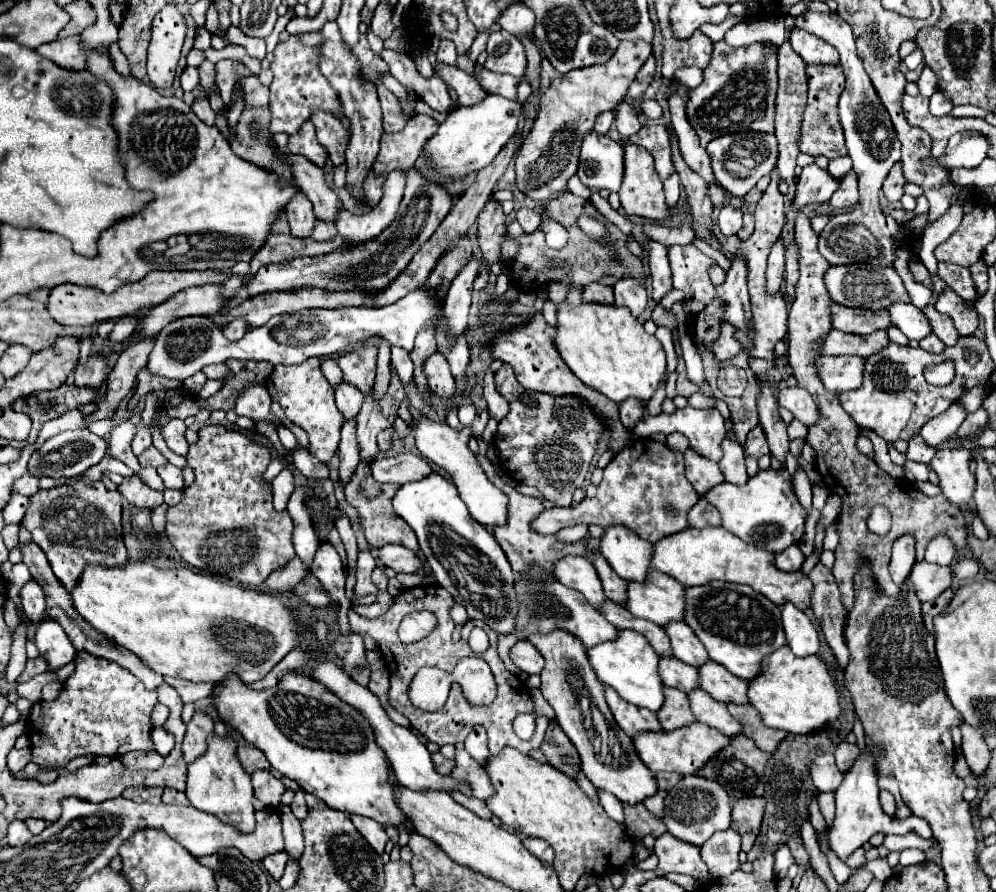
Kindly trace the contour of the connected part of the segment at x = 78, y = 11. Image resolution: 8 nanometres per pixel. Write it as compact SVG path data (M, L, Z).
M73 1L73 3L65 5L65 11L71 15L71 21L65 29L61 29L61 33L59 33L61 39L77 35L79 31L83 31L91 23L95 23L95 13L87 1Z

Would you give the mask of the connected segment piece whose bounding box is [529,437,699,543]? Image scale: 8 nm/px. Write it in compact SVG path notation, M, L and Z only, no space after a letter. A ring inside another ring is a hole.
M635 439L629 449L617 453L603 471L603 481L593 499L585 499L575 507L551 507L541 511L529 525L535 533L553 535L563 527L577 523L595 523L601 527L621 523L647 541L659 541L665 535L687 527L687 511L699 501L697 491L689 485L683 467L683 455L655 439Z

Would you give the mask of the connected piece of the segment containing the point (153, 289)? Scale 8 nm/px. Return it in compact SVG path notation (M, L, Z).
M151 271L141 281L121 285L121 289L117 289L117 293L111 293L111 295L105 295L93 287L79 287L73 283L63 283L63 285L57 285L51 289L47 309L49 309L49 315L53 319L57 319L57 323L61 323L61 325L93 325L93 323L101 323L101 321L109 321L109 319L137 315L139 309L155 307L155 305L163 303L165 299L169 299L171 295L175 295L177 291L187 289L191 285L223 283L223 281L225 281L225 275L221 275L219 271L169 271L169 273Z

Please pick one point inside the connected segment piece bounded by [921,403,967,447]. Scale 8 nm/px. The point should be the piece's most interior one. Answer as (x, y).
(935, 432)

